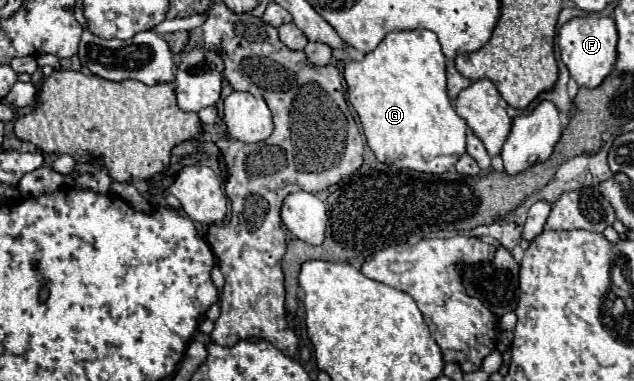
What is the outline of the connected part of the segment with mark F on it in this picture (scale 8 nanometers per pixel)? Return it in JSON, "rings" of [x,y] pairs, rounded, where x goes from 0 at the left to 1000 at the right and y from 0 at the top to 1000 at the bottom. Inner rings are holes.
{"rings":[[[916,42],[901,47],[882,73],[885,157],[894,173],[910,226],[942,231],[967,184],[973,157],[973,73],[967,47],[957,42]]]}

